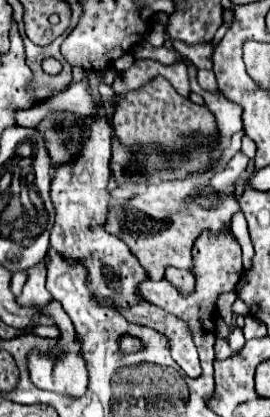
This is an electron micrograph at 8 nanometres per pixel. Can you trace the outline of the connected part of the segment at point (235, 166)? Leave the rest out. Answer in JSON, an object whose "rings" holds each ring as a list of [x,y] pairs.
{"rings":[[[236,153],[230,159],[230,163],[212,177],[210,185],[226,197],[236,197],[234,187],[236,187],[236,181],[240,179],[240,173],[246,169],[246,165],[248,165],[248,157],[244,157],[242,153]]]}

